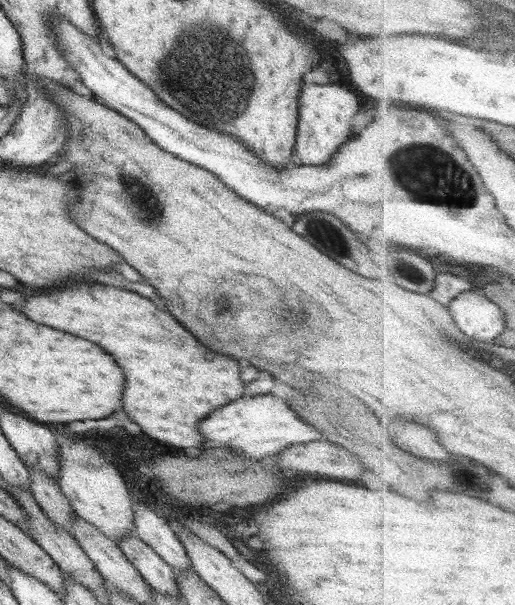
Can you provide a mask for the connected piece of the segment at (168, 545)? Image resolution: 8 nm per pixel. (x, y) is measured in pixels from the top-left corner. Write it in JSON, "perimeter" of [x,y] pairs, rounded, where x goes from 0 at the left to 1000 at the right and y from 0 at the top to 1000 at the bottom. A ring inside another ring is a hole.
{"perimeter":[[[260,831],[258,881],[285,898],[303,916],[334,937],[346,952],[350,945],[361,945],[369,934],[369,924],[355,898],[330,874],[324,858],[307,855],[287,835]]]}

